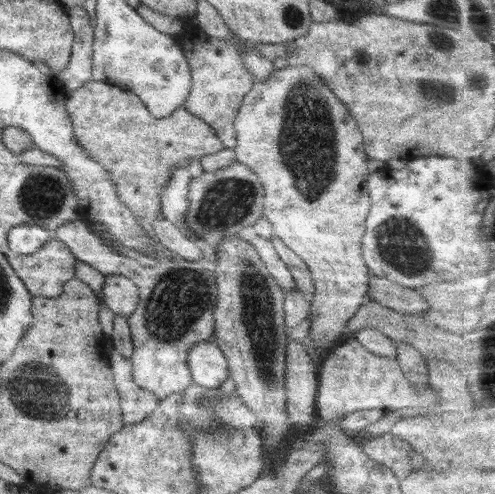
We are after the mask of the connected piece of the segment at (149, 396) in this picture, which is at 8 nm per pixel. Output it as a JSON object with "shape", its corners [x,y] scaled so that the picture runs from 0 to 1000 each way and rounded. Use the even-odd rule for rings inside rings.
{"shape":[[[226,704],[216,723],[242,804],[248,860],[259,862],[295,850],[319,824],[317,802],[273,775],[263,729],[244,723],[232,704]]]}

